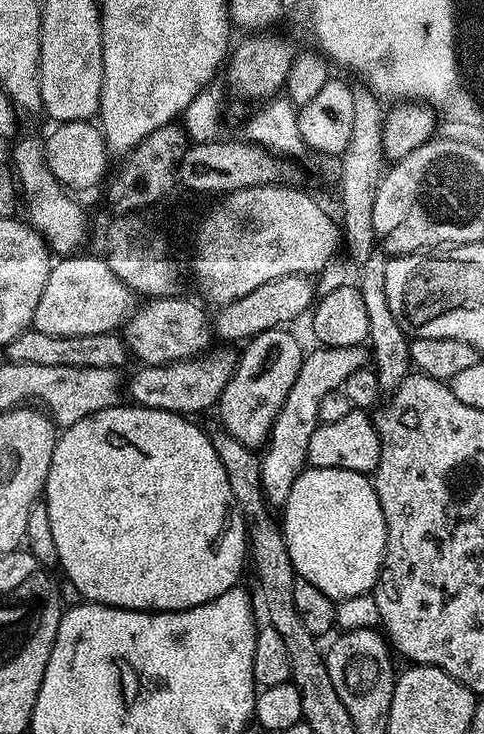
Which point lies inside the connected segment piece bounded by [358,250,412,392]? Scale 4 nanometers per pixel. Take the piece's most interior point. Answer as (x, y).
(389, 345)

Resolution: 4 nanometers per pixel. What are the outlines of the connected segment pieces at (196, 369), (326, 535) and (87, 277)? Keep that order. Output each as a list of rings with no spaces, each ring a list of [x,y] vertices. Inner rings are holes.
[[[222,346],[218,352],[201,355],[190,360],[175,360],[173,364],[149,364],[137,367],[137,372],[126,380],[126,392],[132,395],[131,403],[141,408],[178,412],[182,416],[195,417],[195,412],[215,409],[220,403],[220,395],[226,390],[232,372],[236,368],[237,357],[232,356],[231,347]]]
[[[305,467],[294,478],[282,512],[286,550],[299,579],[318,586],[322,594],[337,602],[367,596],[375,589],[388,535],[375,483],[365,473]]]
[[[80,255],[66,256],[53,263],[32,319],[32,327],[42,330],[42,334],[81,336],[116,332],[129,319],[128,307],[133,297],[127,285],[110,268],[107,259]]]

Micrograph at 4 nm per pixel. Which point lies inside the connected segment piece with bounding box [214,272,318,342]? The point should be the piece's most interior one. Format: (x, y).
(278, 303)

